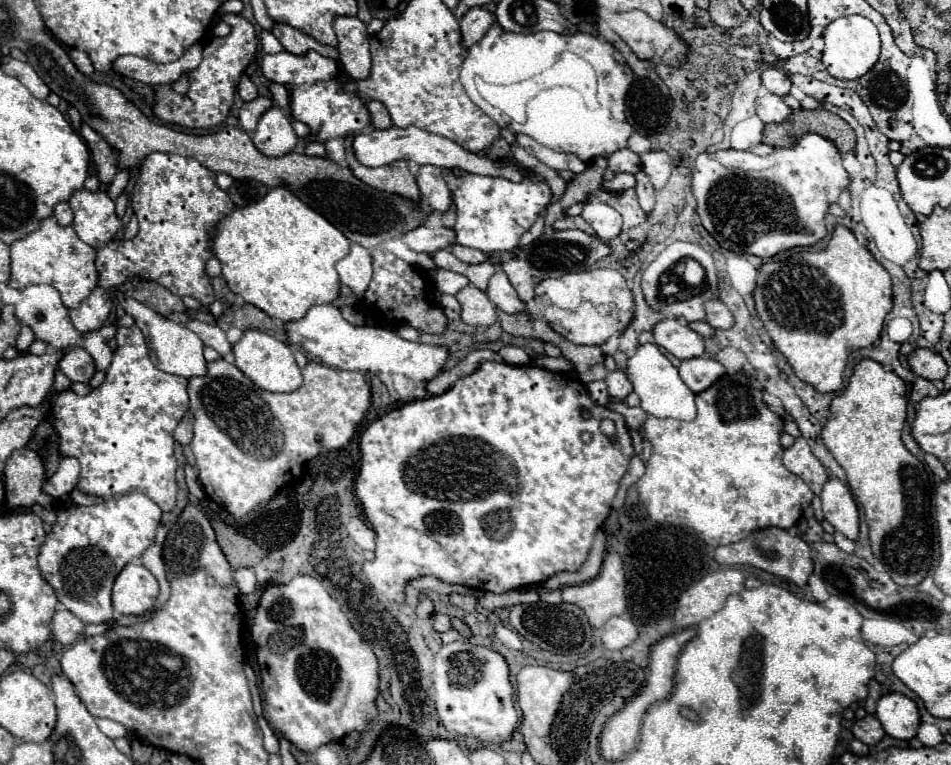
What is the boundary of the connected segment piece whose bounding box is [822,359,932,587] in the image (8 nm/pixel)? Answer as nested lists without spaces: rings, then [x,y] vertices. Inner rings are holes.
[[[862,359],[854,365],[846,391],[830,403],[822,441],[846,471],[848,485],[864,509],[874,557],[886,567],[894,583],[914,587],[930,571],[928,515],[932,487],[924,465],[900,439],[906,403],[904,381],[874,359]]]

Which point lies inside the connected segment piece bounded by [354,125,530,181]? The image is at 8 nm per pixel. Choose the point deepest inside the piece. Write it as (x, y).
(374, 148)

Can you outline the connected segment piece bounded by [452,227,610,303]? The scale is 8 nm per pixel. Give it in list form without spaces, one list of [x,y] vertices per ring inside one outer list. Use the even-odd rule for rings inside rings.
[[[546,227],[544,237],[536,239],[528,247],[516,247],[514,251],[508,251],[508,253],[480,253],[478,249],[462,247],[462,245],[454,245],[452,253],[464,263],[478,265],[478,263],[488,261],[488,263],[500,265],[502,271],[506,273],[506,277],[510,279],[512,287],[516,289],[518,297],[524,303],[528,303],[534,297],[534,287],[542,279],[546,279],[546,277],[562,277],[562,275],[574,273],[574,271],[586,271],[598,259],[604,259],[610,253],[610,247],[604,241],[600,241],[598,237],[586,235],[586,233],[578,231],[578,229],[574,229],[574,231],[552,231],[550,227]]]

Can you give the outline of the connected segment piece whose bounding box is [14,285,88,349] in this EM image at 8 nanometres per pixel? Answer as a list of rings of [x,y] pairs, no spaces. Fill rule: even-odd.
[[[30,285],[22,291],[22,301],[16,303],[16,319],[20,325],[28,325],[34,331],[34,339],[48,343],[56,349],[68,349],[68,347],[84,347],[88,343],[88,337],[78,333],[68,317],[68,309],[62,305],[60,293],[52,285]]]

